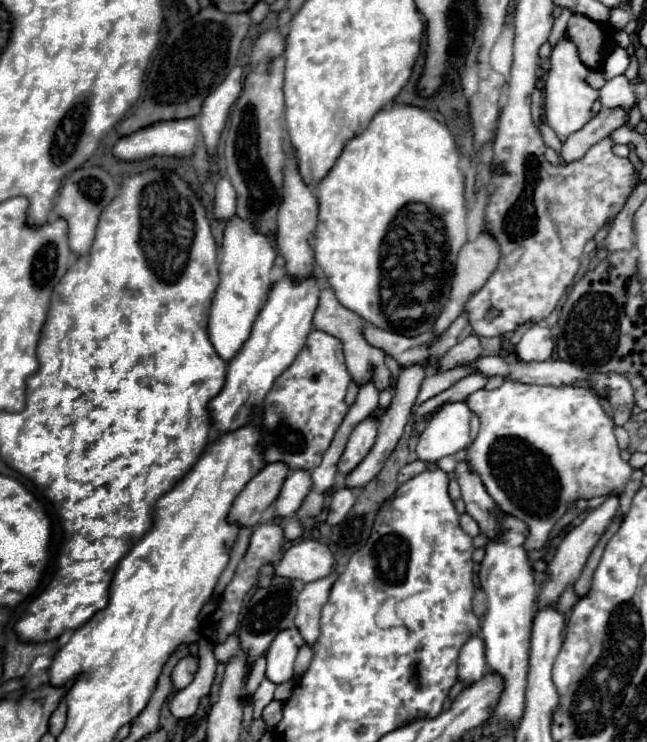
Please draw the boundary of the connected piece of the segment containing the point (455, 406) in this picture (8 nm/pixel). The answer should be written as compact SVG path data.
M464 401L442 405L420 435L416 455L424 463L436 463L472 445L470 409Z

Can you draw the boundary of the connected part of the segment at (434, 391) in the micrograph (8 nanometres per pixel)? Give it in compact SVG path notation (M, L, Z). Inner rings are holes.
M454 367L450 371L442 371L442 373L428 373L420 385L420 391L418 391L418 397L416 397L416 403L424 403L426 399L446 391L448 387L452 387L456 381L460 381L462 377L470 375L474 369L470 367Z

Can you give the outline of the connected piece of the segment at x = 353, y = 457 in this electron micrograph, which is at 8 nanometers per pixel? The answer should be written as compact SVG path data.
M368 417L360 425L356 425L338 461L338 473L348 475L368 455L368 451L376 441L376 433L378 433L378 421L374 417Z

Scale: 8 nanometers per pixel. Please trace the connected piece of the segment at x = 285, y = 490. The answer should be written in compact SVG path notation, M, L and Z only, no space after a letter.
M292 471L286 481L284 481L284 487L280 491L280 497L276 499L276 507L274 507L274 515L276 517L288 517L292 513L296 513L304 501L304 497L308 495L310 491L310 473L308 471Z

